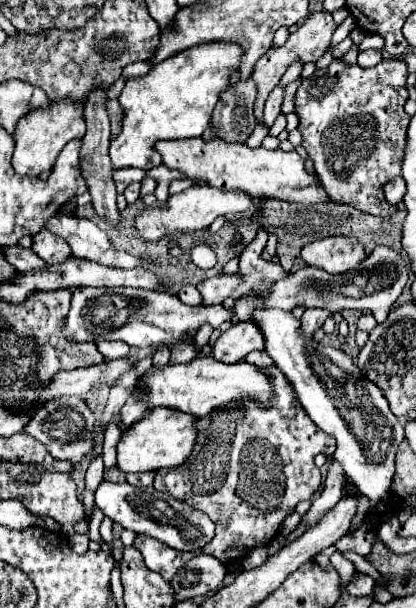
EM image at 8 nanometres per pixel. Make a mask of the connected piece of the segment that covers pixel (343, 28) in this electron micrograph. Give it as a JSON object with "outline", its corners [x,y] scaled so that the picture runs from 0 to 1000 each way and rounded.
{"outline":[[[834,26],[834,30],[810,43],[810,49],[805,49],[805,56],[800,56],[800,66],[796,66],[796,79],[800,79],[805,72],[815,72],[825,63],[834,63],[849,46],[853,46],[853,33],[844,33],[844,26]]]}

